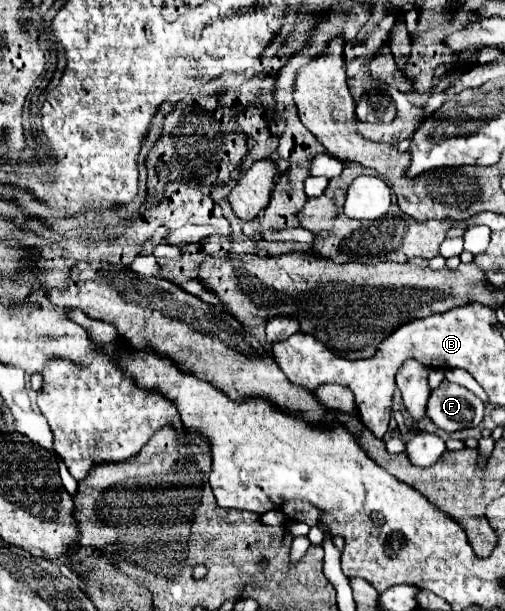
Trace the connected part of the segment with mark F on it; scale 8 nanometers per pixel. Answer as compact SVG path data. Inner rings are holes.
M445 380L431 392L427 414L439 428L455 432L479 426L485 416L485 404L471 390Z

